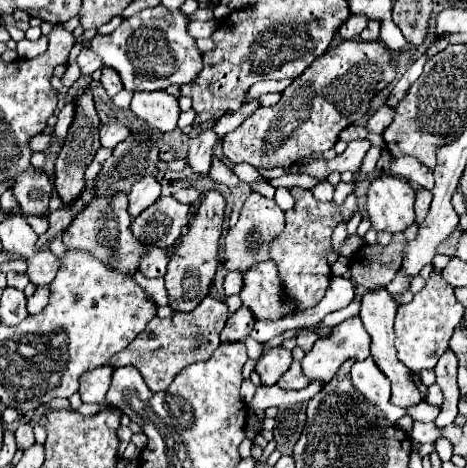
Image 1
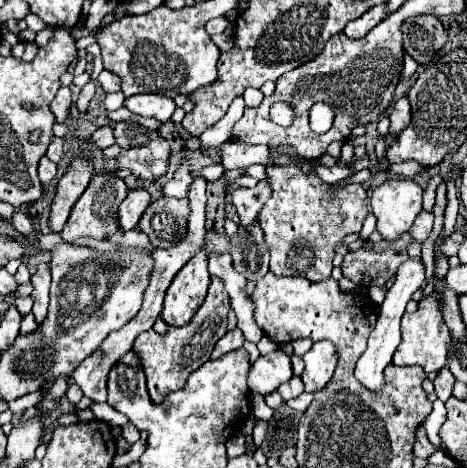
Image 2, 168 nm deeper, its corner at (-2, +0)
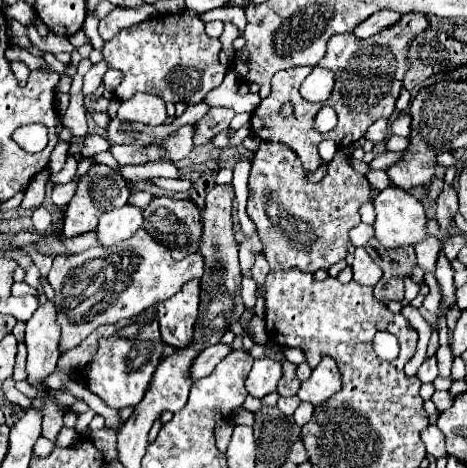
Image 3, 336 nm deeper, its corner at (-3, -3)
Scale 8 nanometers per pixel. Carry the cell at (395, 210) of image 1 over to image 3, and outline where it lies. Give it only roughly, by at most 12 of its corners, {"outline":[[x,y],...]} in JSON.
{"outline":[[389,186],[373,198],[375,238],[385,248],[427,236],[423,204]]}

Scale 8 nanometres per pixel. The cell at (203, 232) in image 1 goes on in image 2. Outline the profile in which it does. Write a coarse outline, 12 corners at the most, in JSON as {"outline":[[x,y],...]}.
{"outline":[[200,249],[166,291],[162,319],[186,325],[210,285]]}

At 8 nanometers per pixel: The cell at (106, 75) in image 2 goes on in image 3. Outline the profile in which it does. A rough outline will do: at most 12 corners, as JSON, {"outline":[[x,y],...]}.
{"outline":[[113,68],[107,70],[103,84],[109,90],[119,86],[123,74]]}

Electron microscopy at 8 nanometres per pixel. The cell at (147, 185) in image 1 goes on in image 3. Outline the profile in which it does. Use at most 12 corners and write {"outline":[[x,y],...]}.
{"outline":[[135,206],[101,214],[97,240],[115,246],[143,224]]}

